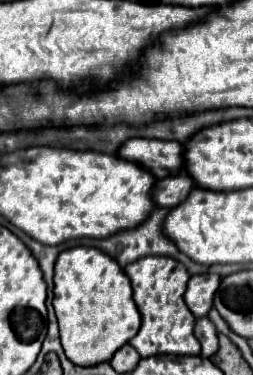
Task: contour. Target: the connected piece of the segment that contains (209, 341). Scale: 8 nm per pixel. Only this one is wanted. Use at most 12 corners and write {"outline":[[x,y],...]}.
{"outline":[[210,318],[196,320],[194,334],[202,344],[202,358],[218,350],[218,334]]}

